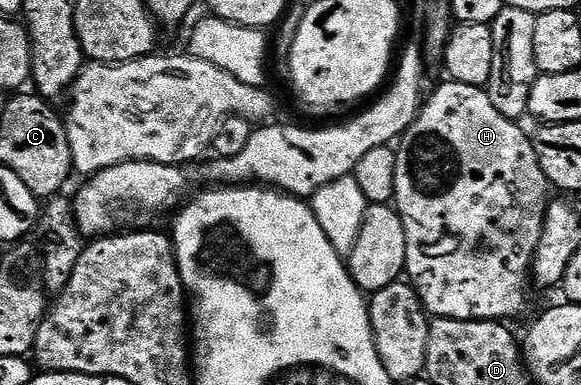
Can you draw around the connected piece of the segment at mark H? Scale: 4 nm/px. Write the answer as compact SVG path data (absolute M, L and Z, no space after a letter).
M449 80L434 90L434 95L427 97L414 122L402 135L396 149L396 192L393 205L404 220L404 232L408 240L408 256L406 257L406 274L418 298L426 308L427 315L434 318L451 318L452 320L468 320L469 322L488 322L491 320L510 320L522 310L526 302L526 294L522 289L532 274L534 257L540 244L542 226L546 222L546 208L552 194L552 187L544 176L544 168L540 168L540 160L536 160L536 152L532 139L524 136L518 129L515 119L505 118L496 112L496 104L492 104L489 93L481 86L460 84Z

